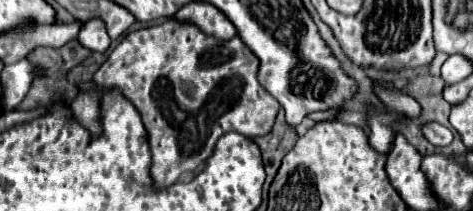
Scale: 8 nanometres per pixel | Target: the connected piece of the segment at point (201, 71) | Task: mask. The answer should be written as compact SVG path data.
M165 20L161 24L129 32L121 40L121 44L111 52L105 64L95 72L93 88L79 92L75 100L69 104L69 108L77 118L77 122L85 126L85 130L89 130L93 136L99 136L103 94L117 88L125 98L129 98L129 102L139 110L143 118L143 126L147 130L147 140L151 146L151 160L153 160L149 168L153 188L161 190L177 184L183 174L199 172L205 166L207 158L211 156L217 138L221 138L223 134L237 132L247 138L255 138L271 132L271 126L279 112L279 102L259 86L257 70L259 70L259 60L241 42L239 36L231 38L229 42L207 38L207 34L195 30L195 26L191 24Z

